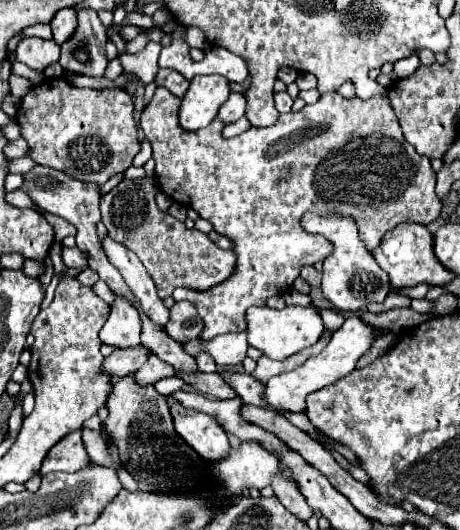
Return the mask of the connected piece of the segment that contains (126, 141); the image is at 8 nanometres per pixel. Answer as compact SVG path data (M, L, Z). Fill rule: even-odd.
M49 79L33 87L35 97L27 93L17 111L17 123L23 139L29 143L29 157L41 159L39 165L59 169L79 181L103 185L117 173L123 173L139 153L137 125L133 121L133 103L123 89L79 89L67 79Z

